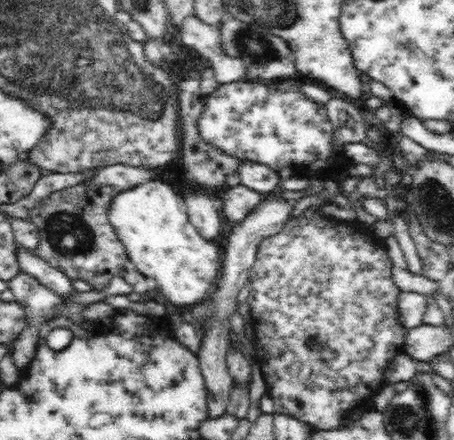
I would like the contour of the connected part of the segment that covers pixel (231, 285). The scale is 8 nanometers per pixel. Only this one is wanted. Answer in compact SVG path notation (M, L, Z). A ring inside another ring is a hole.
M263 194L262 202L254 207L254 210L251 210L250 214L242 222L237 222L227 231L222 242L224 255L220 276L215 282L215 288L211 292L209 299L189 307L189 311L197 324L202 323L201 345L197 357L199 358L199 367L203 372L208 391L208 419L222 416L224 412L227 412L228 402L230 402L233 378L230 376L227 367L228 336L231 330L229 318L236 310L238 292L246 284L246 280L249 279L248 271L252 269L252 264L256 260L260 240L280 232L284 228L284 224L293 217L292 210L294 210L294 207L284 198Z

